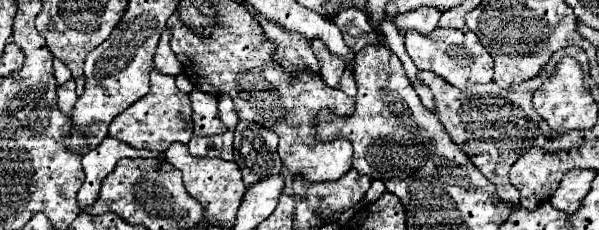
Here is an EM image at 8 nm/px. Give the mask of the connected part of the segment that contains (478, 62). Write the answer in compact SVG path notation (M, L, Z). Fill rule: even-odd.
M435 28L431 34L419 34L417 30L405 32L405 50L419 70L431 70L443 76L455 88L469 88L473 84L487 84L493 78L493 60L483 48L479 38L469 28Z

